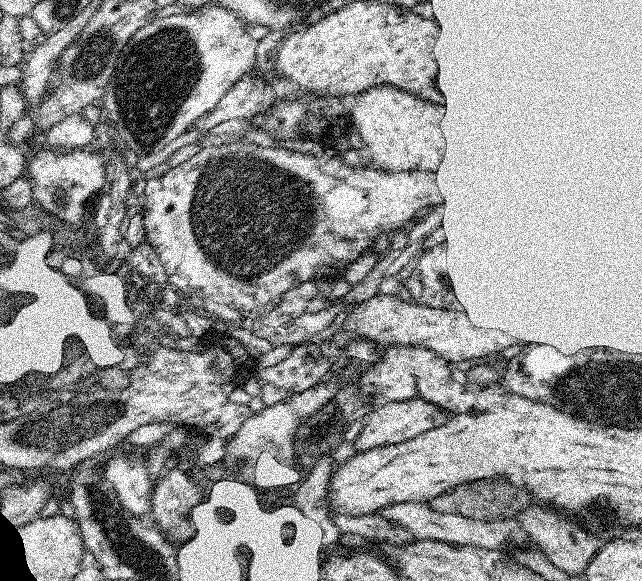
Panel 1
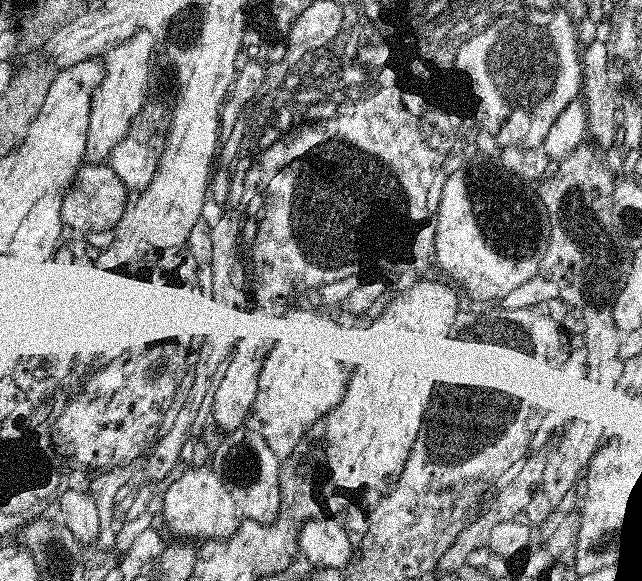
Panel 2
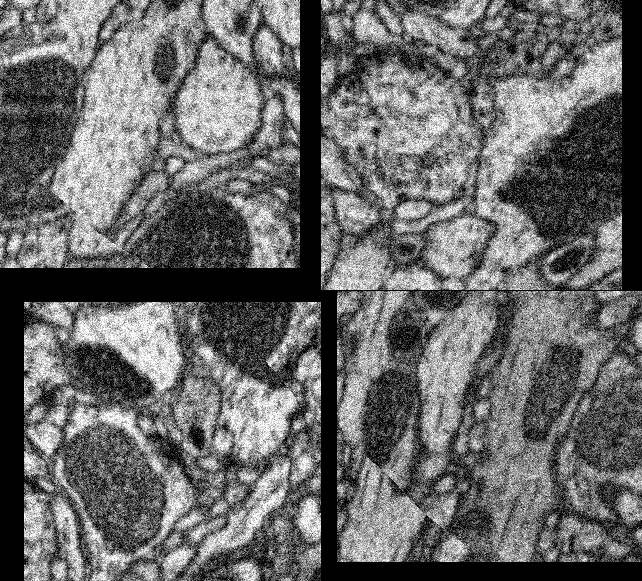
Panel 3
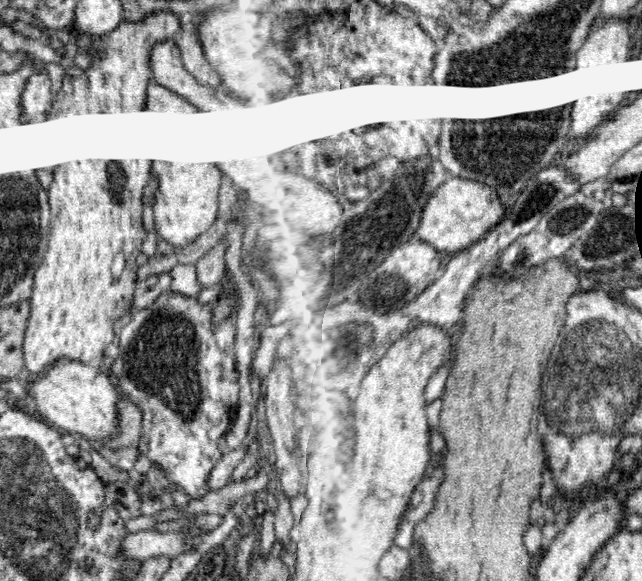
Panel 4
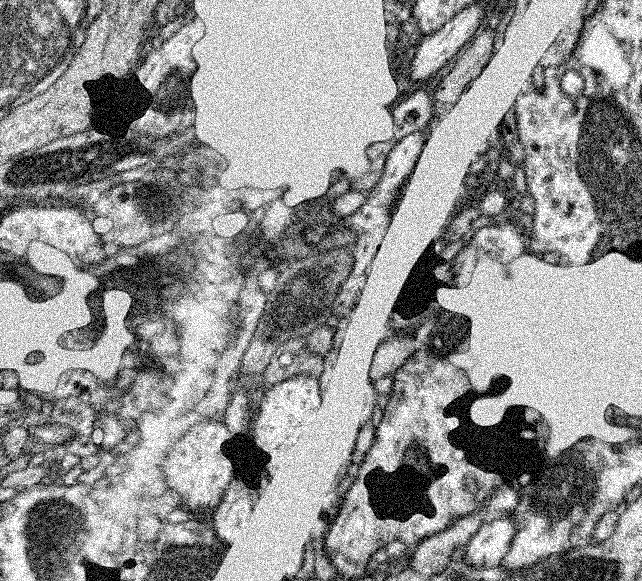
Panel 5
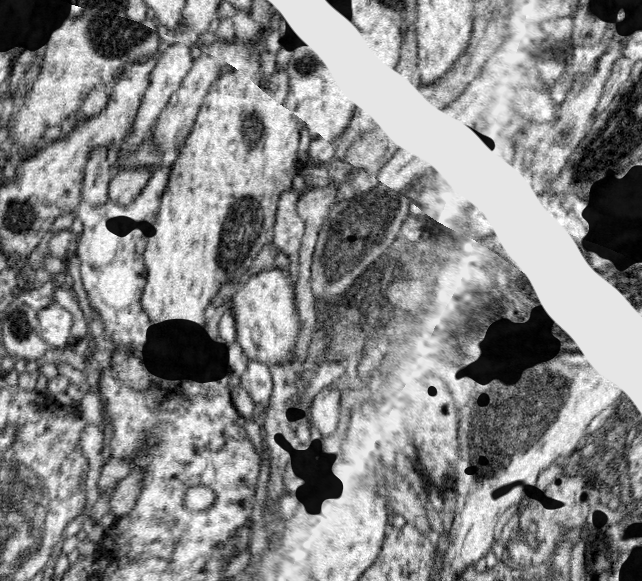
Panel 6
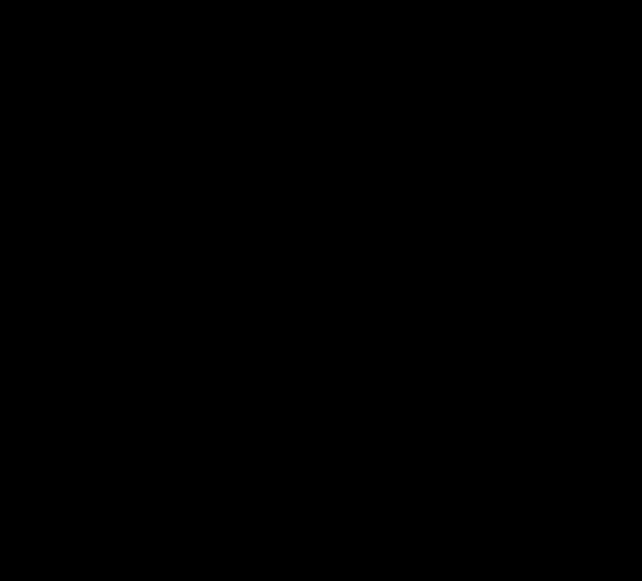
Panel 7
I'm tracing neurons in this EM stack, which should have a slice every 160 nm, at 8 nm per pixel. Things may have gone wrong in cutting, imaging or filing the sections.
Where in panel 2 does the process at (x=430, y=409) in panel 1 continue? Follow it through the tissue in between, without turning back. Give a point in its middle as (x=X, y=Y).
(x=111, y=110)

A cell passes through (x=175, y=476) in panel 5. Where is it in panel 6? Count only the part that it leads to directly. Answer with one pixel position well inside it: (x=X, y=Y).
(x=445, y=0)

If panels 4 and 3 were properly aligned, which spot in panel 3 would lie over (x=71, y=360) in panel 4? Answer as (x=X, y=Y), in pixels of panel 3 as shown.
(x=158, y=312)

